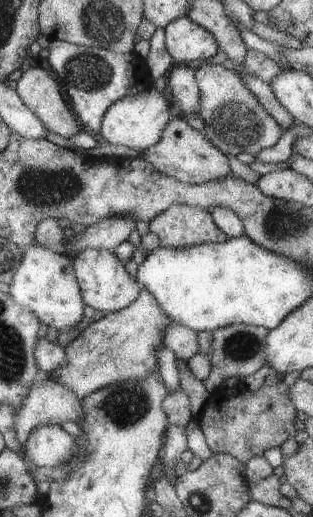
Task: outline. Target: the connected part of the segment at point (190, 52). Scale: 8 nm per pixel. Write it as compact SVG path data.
M187 16L169 22L163 30L166 52L175 63L186 65L191 61L205 61L218 50L215 38Z

